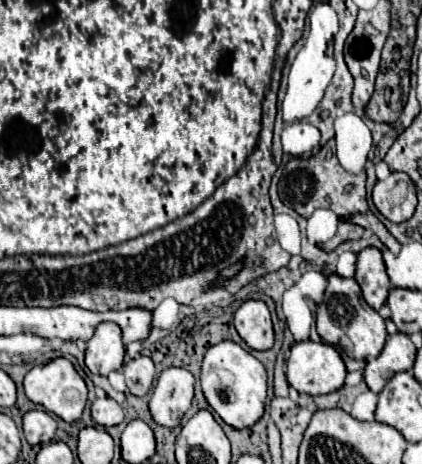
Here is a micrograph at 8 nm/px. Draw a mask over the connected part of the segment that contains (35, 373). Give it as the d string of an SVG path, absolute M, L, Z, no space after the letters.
M56 357L46 365L36 365L28 371L28 375L24 377L24 391L26 397L36 403L42 405L46 411L52 411L54 415L58 415L64 421L78 421L82 417L86 399L88 399L88 387L84 383L84 379L78 375L78 371L74 369L74 365L64 359L64 357Z

